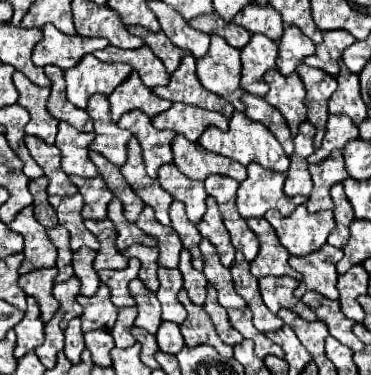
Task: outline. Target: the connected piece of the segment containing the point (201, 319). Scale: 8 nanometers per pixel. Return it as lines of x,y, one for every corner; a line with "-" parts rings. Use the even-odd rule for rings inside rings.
181,290
179,292
179,302
187,308
189,316
187,320
181,324
181,334
185,338
187,346
199,346
199,344
209,344
213,346
223,358
233,358
233,346
227,346
215,332
213,322
209,318
209,314
205,312
203,306
197,306
189,300
187,292

